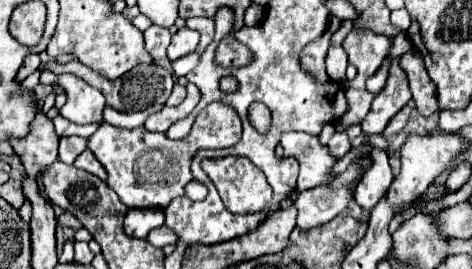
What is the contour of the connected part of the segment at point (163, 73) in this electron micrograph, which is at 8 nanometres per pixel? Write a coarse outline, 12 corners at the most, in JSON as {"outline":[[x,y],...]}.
{"outline":[[77,59],[39,70],[69,73],[101,90],[119,112],[165,104],[173,74],[139,64],[109,82]]}

